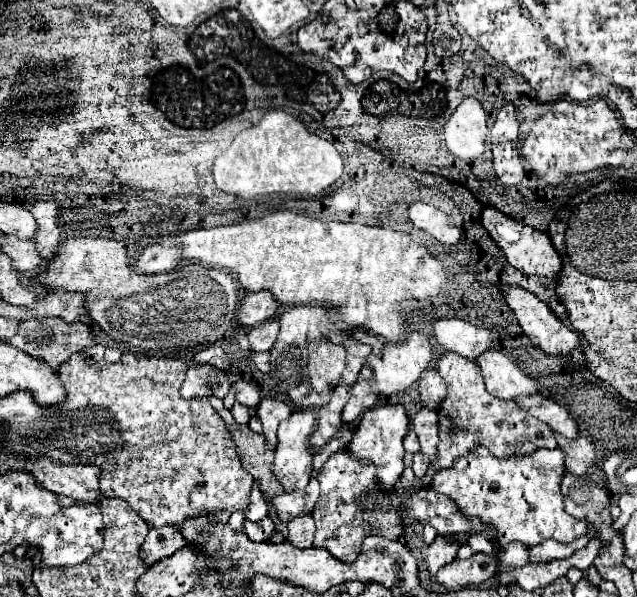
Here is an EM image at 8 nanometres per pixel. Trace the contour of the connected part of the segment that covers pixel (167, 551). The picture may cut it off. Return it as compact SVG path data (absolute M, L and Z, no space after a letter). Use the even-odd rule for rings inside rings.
M164 525L158 529L150 529L150 533L146 535L142 549L140 549L140 557L152 565L164 557L170 557L174 551L182 549L188 543L188 539L174 527L174 525Z

